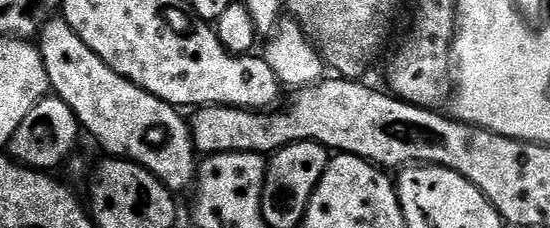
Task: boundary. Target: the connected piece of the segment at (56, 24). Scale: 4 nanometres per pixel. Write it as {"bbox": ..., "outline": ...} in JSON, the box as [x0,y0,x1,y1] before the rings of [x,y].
{"bbox":[37,16,196,192],"outline":[[[55,16],[50,19],[46,29],[40,35],[40,41],[37,43],[37,50],[41,52],[44,60],[44,72],[48,72],[50,89],[72,112],[78,117],[79,127],[86,130],[103,146],[107,155],[116,158],[125,158],[131,162],[136,162],[143,166],[145,170],[151,170],[171,192],[178,190],[189,191],[193,187],[196,177],[196,151],[194,149],[194,139],[190,136],[190,128],[187,119],[181,118],[179,111],[175,107],[169,106],[164,100],[144,92],[136,84],[132,84],[124,76],[120,76],[76,32],[61,16]]]}

